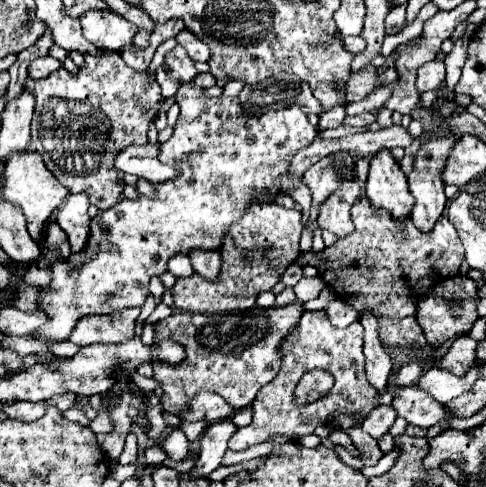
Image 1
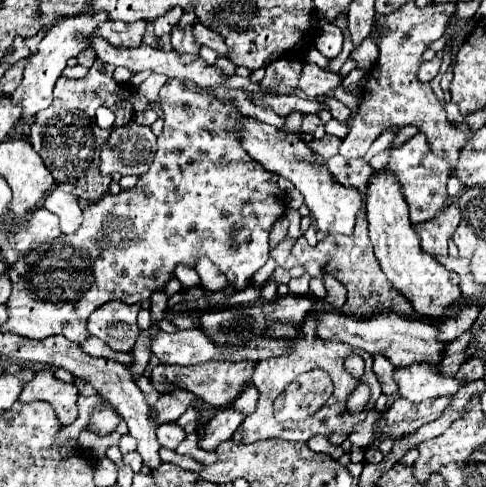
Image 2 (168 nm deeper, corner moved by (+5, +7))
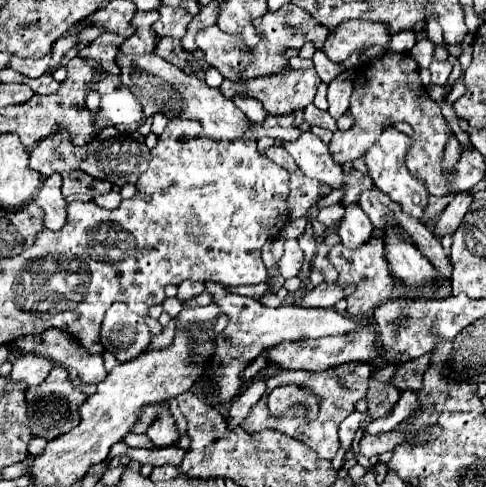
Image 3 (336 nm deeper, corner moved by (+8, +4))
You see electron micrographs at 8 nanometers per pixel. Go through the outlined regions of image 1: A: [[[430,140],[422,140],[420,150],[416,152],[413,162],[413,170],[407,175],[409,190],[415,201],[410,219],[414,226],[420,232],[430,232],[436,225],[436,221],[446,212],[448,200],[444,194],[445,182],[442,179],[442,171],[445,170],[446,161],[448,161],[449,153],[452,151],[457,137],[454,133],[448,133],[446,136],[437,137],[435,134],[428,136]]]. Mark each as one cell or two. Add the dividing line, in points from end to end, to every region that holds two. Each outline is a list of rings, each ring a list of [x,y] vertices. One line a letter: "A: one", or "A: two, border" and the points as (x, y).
A: one

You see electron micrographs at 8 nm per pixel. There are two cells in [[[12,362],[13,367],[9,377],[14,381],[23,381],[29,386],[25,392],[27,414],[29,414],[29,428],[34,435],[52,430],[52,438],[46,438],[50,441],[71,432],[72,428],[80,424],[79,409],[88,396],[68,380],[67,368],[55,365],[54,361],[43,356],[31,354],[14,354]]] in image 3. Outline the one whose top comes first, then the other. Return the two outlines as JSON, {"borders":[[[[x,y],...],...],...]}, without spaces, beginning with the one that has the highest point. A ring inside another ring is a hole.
{"borders":[[[[14,354],[13,367],[10,378],[14,381],[23,381],[28,386],[37,386],[48,377],[55,362],[43,356]]],[[[55,365],[48,377],[44,379],[44,382],[37,386],[28,387],[25,392],[27,414],[29,414],[29,428],[31,428],[34,435],[52,430],[52,438],[46,438],[50,441],[71,432],[72,428],[80,424],[79,409],[88,399],[88,396],[68,379],[67,368]]]]}

